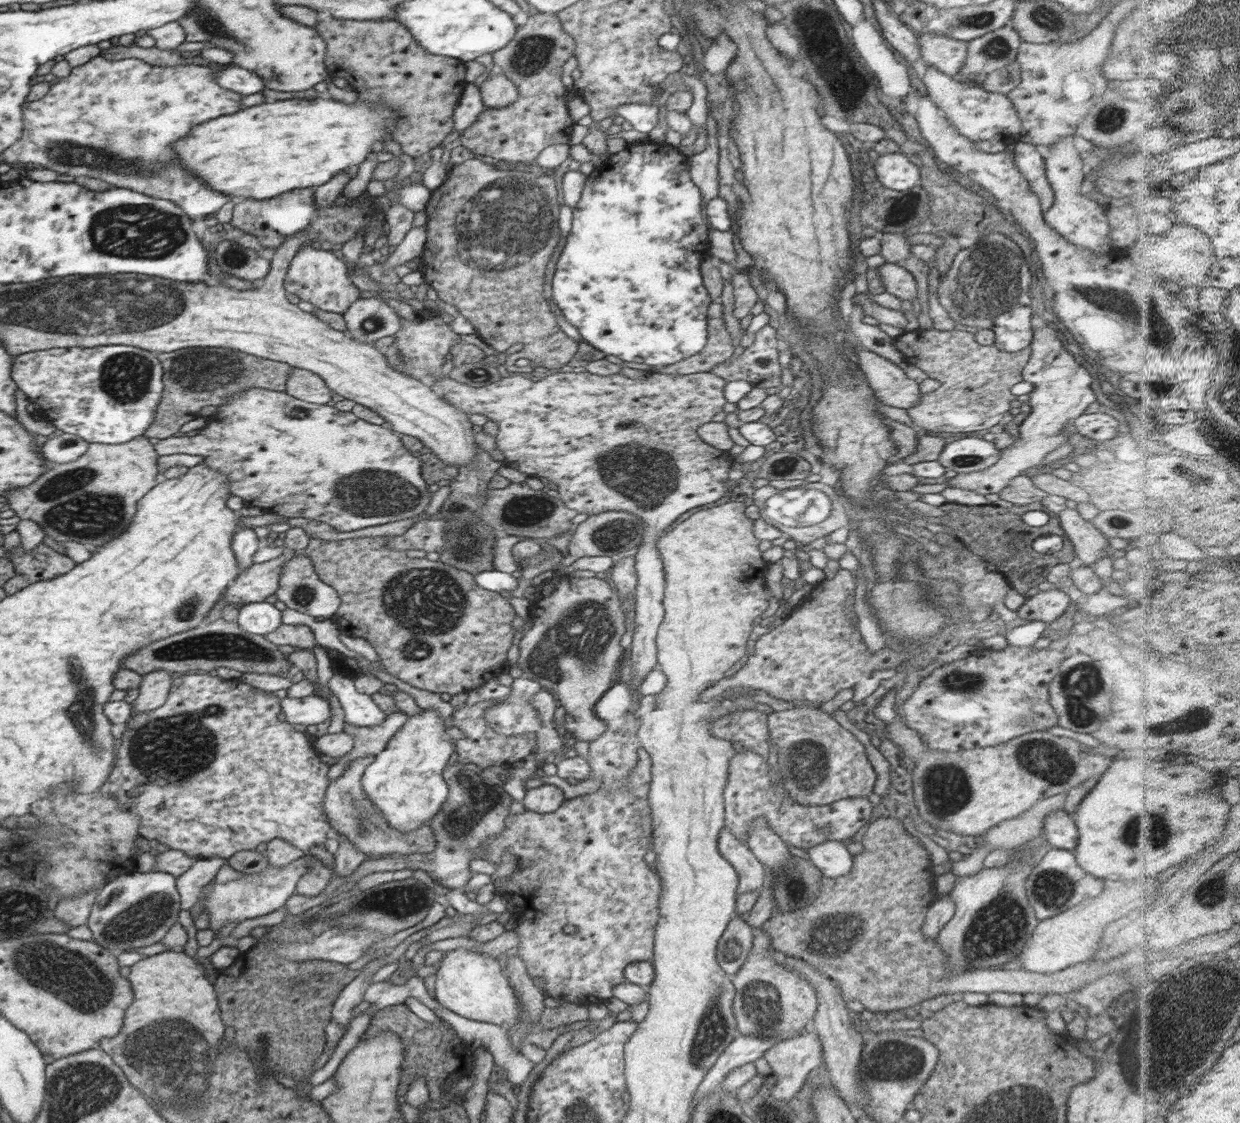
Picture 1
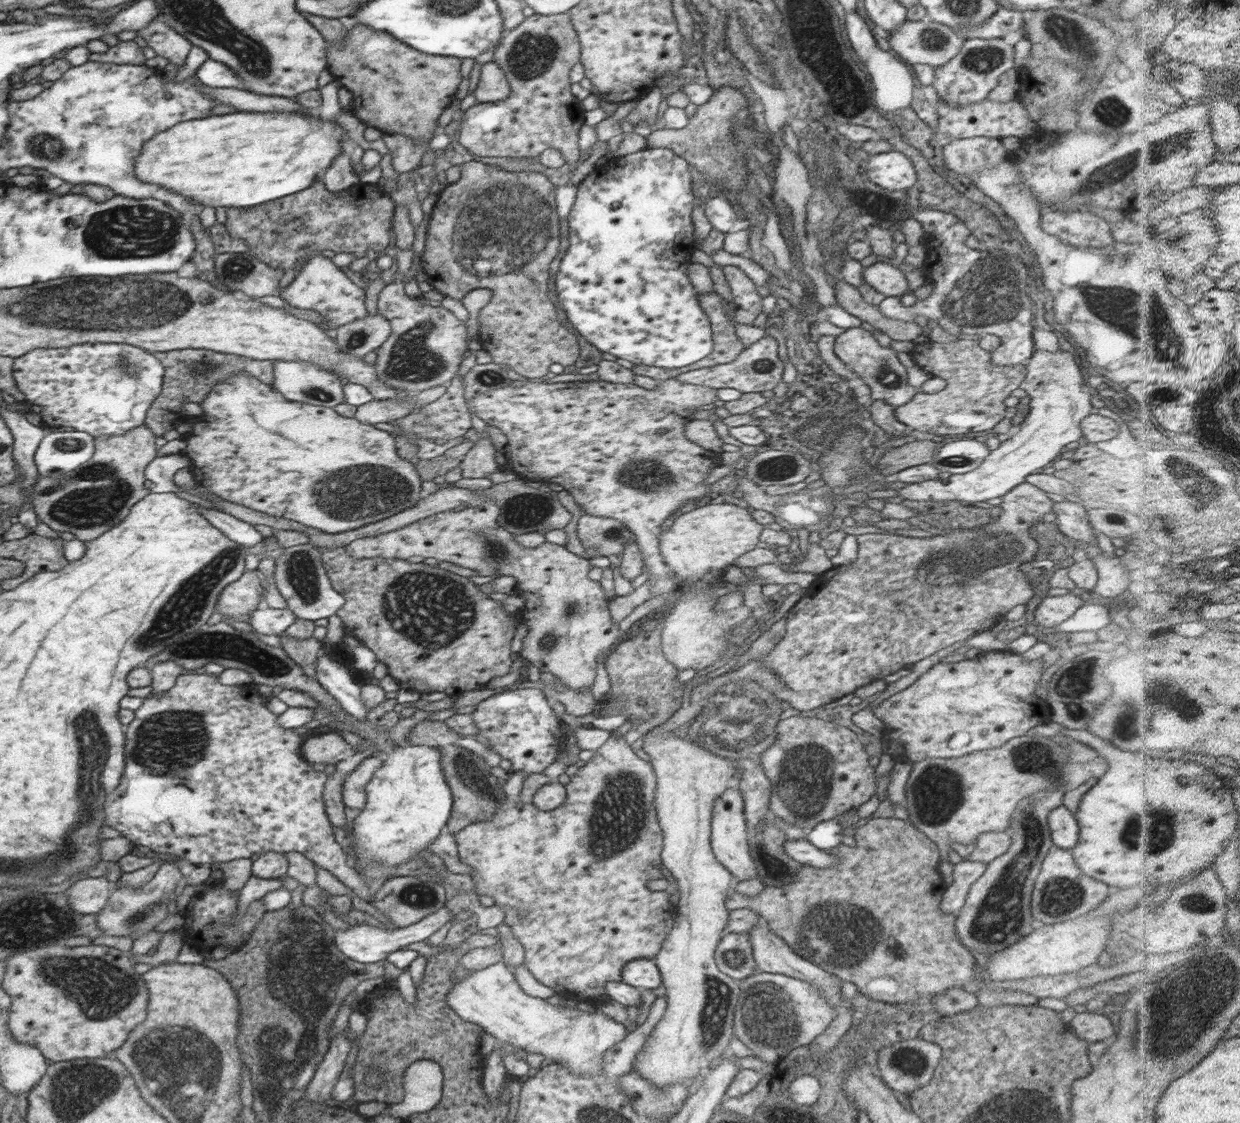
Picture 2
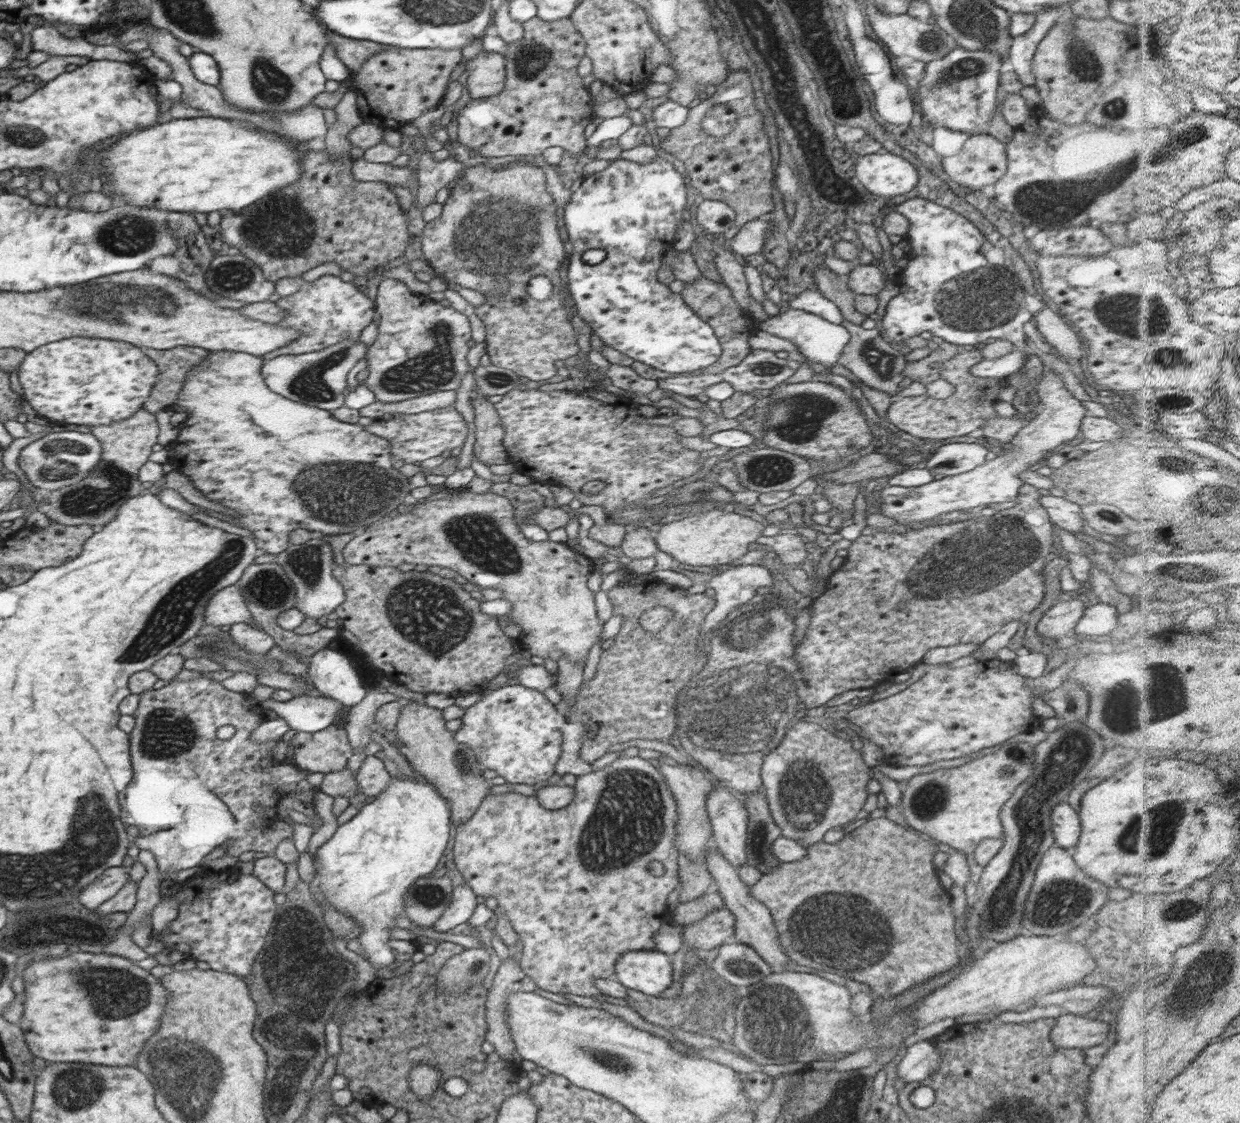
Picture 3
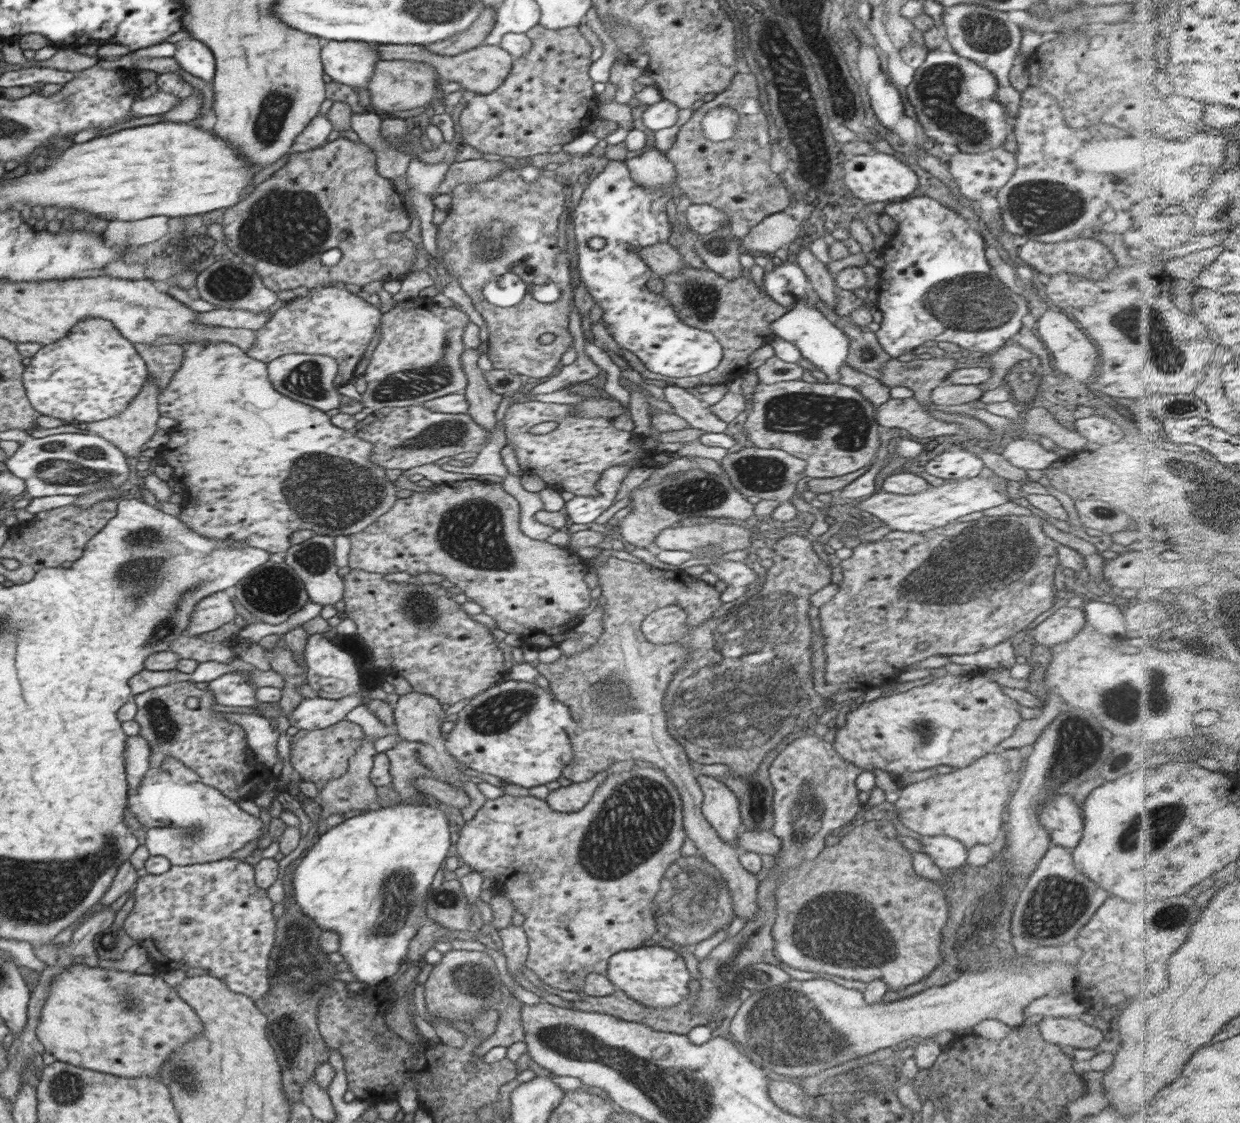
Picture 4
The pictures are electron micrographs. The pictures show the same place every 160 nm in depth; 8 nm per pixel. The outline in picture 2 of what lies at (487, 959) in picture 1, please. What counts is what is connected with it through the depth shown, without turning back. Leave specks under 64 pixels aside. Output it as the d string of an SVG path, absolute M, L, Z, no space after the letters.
M503 960L482 970L470 970L470 975L450 988L446 1002L459 1020L480 1026L496 1040L507 1042L526 1053L542 1055L546 1063L559 1063L574 1071L574 1075L597 1076L602 1071L606 1050L626 1039L625 1025L615 1022L601 1011L582 1012L576 1008L552 1006L547 1000L525 994L514 973Z

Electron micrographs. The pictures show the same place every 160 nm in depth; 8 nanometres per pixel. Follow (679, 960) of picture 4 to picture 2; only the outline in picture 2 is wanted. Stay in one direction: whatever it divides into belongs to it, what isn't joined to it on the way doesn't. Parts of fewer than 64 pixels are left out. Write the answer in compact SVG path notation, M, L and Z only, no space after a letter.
M639 958L627 962L621 970L621 980L641 990L657 989L662 977L654 959Z

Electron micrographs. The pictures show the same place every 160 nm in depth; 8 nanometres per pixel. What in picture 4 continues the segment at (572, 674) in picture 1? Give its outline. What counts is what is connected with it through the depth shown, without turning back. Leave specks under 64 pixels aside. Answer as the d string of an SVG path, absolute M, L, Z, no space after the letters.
M478 479L451 481L439 484L432 492L414 492L408 498L396 499L392 508L361 532L348 535L352 549L348 554L351 569L382 574L406 572L409 575L434 573L463 589L466 597L477 602L496 621L497 628L507 634L518 634L527 647L550 650L560 647L566 639L578 639L575 626L583 618L582 610L592 602L591 590L584 582L589 568L584 559L569 548L558 547L547 541L533 540L522 533L521 507L500 483Z

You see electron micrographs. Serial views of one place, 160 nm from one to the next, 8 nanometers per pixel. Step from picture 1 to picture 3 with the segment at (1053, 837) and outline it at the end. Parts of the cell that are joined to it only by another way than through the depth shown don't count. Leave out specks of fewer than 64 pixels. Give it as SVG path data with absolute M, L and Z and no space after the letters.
M1066 802L1051 810L1051 827L1055 838L1054 846L1073 848L1080 838L1080 817Z

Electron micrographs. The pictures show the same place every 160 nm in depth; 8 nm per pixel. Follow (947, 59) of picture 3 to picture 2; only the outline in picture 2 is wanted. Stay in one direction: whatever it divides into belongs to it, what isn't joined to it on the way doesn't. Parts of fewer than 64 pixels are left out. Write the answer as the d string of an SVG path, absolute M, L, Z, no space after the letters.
M973 38L963 42L962 50L946 65L935 68L934 90L942 105L966 107L987 100L988 94L999 84L999 78L1015 67L1014 46L1006 44L1005 38Z

